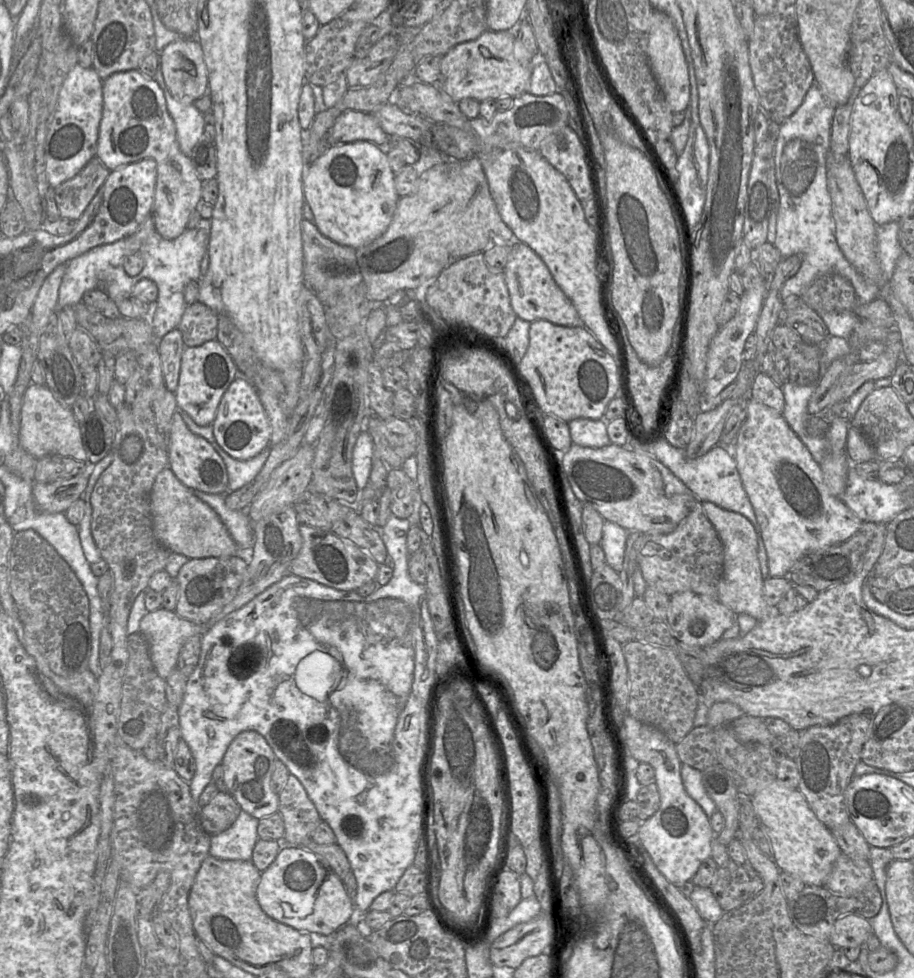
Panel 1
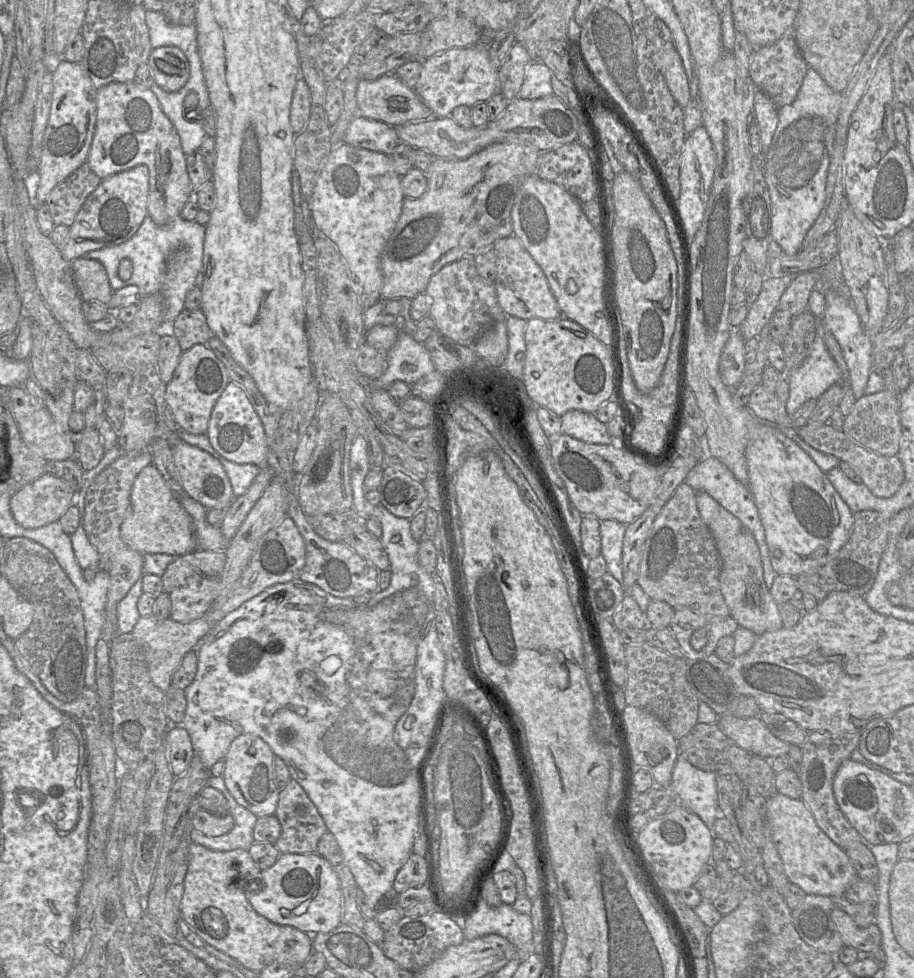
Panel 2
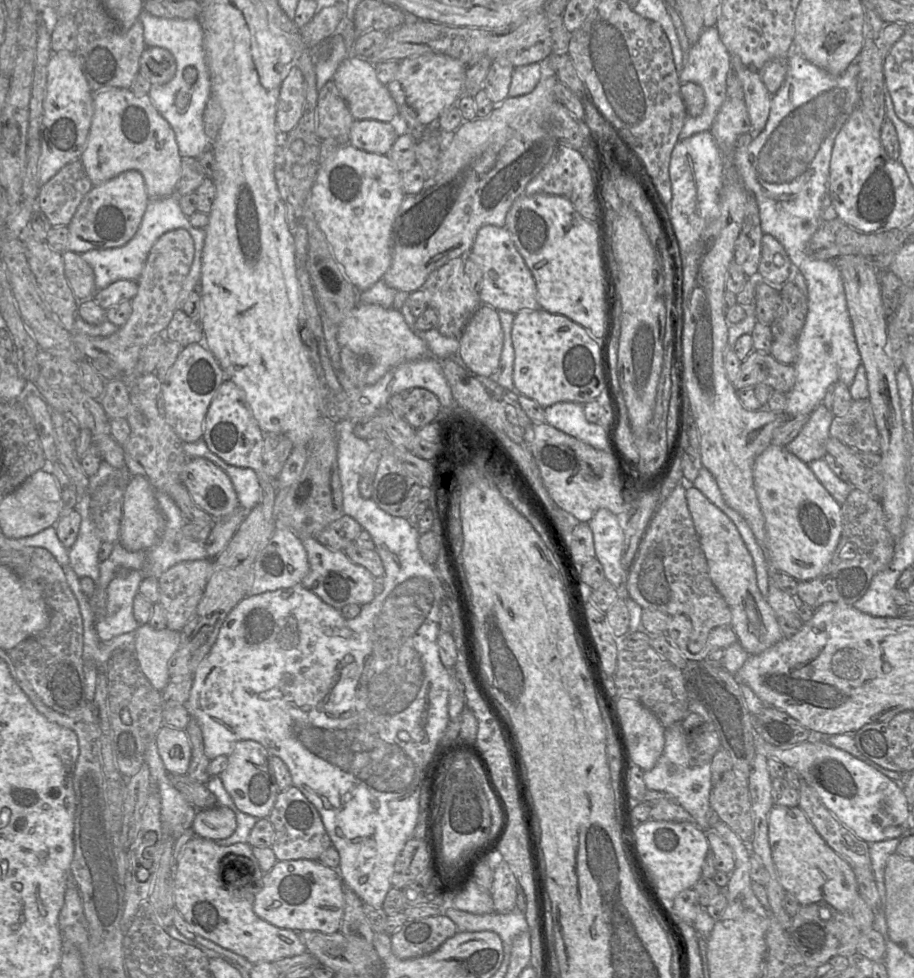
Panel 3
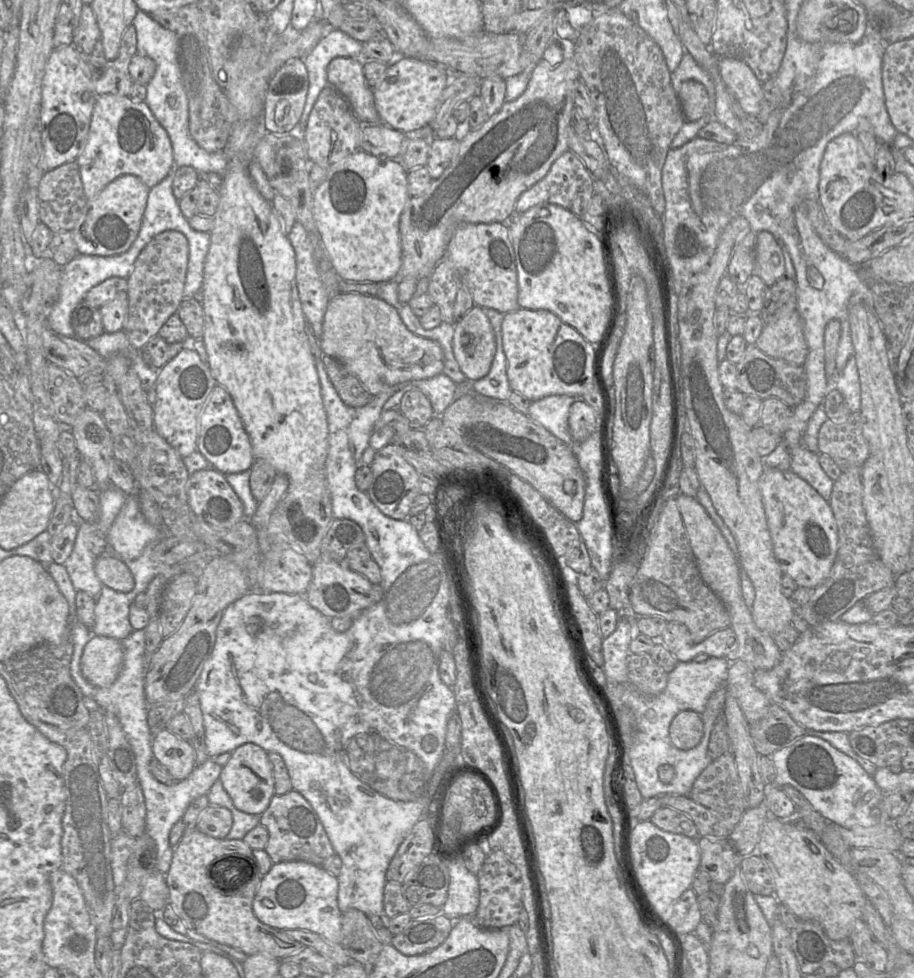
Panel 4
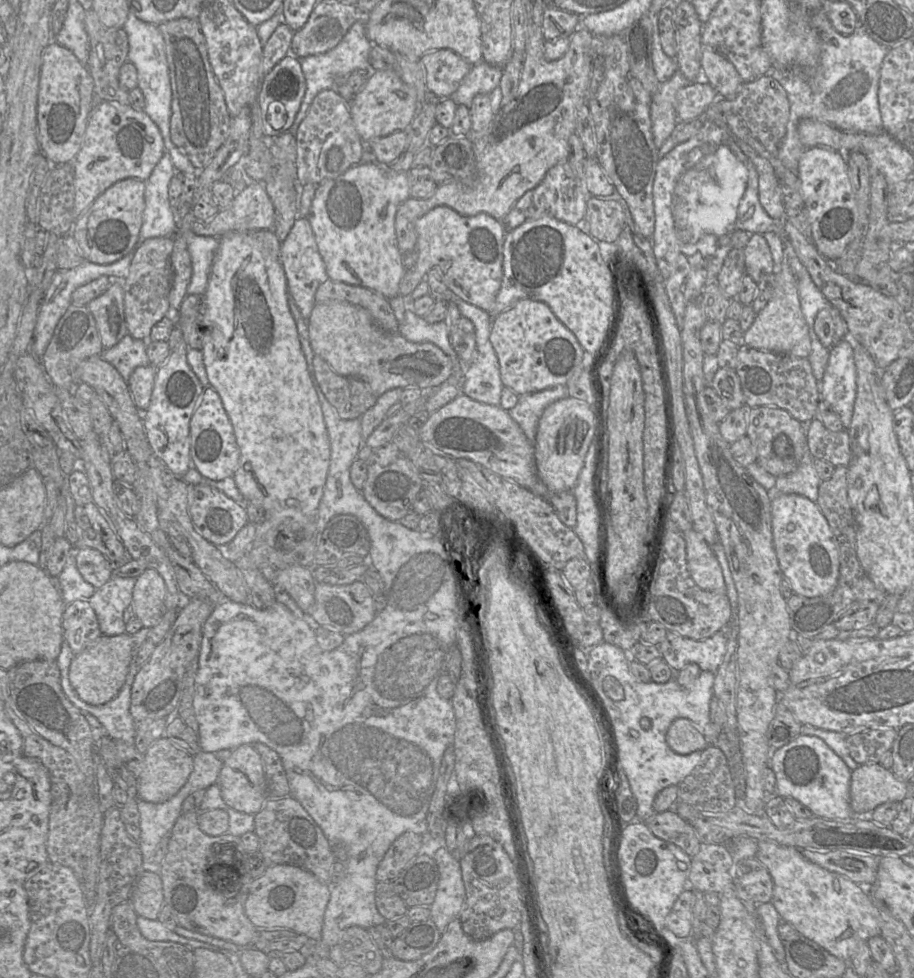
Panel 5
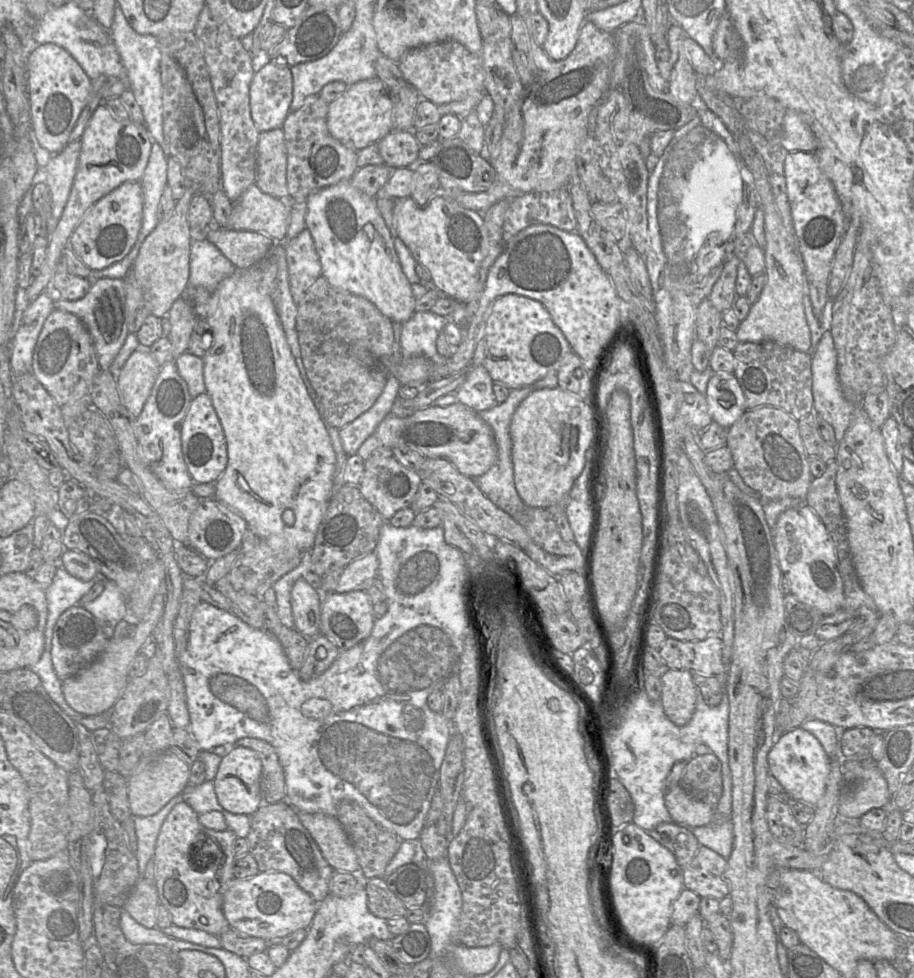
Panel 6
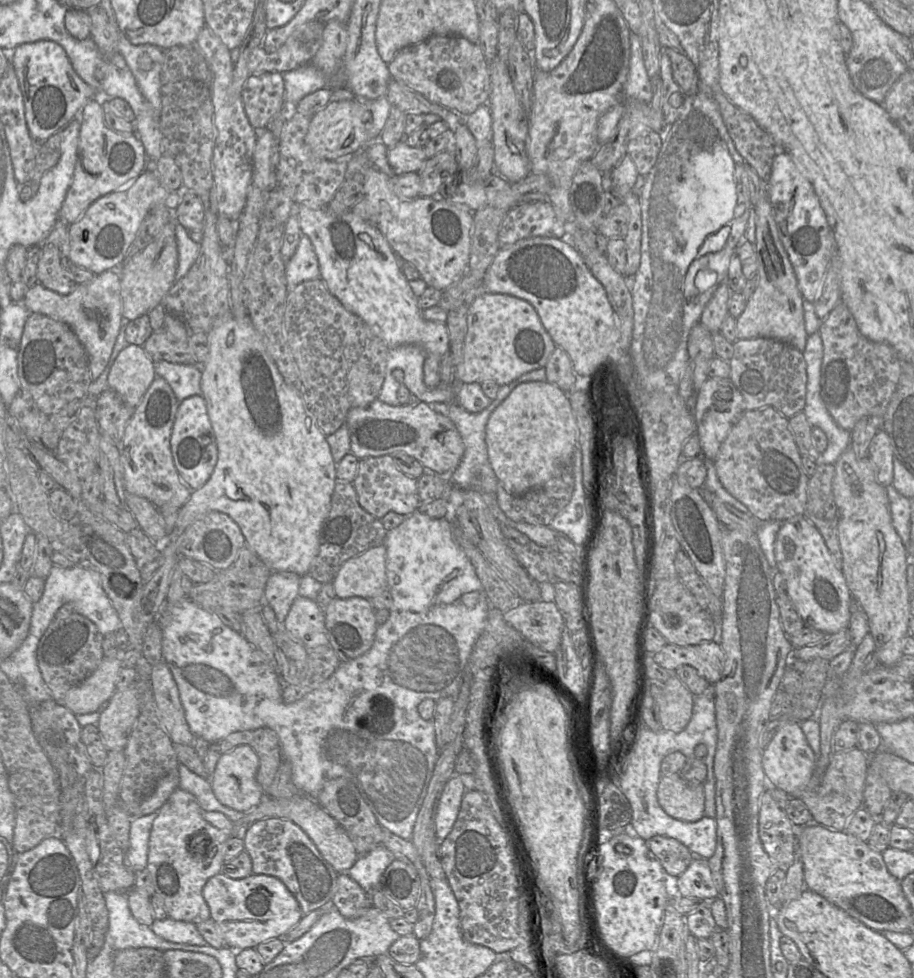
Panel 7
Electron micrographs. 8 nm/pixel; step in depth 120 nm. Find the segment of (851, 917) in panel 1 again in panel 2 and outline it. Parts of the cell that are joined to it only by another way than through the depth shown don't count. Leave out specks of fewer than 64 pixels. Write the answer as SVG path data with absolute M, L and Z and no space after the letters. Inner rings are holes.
M841 910L832 911L831 918L844 946L867 953L881 946L881 932L875 924L859 927L848 914Z

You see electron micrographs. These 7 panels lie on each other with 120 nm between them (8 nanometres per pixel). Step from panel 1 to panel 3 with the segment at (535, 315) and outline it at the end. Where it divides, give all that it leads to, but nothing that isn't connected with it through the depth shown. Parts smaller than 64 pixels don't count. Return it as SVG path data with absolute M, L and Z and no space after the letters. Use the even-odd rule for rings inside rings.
M486 225L480 228L467 256L481 268L483 273L482 287L479 291L482 304L514 314L539 307L534 278L506 227Z

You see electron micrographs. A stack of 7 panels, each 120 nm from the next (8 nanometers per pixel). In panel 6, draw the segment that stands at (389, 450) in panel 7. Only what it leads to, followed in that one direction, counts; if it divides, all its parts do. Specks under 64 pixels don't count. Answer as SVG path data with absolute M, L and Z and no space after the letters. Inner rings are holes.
M459 403L447 407L431 405L407 417L386 416L358 449L357 455L364 461L379 448L406 446L425 458L445 458L457 470L470 478L485 474L497 460L497 446L491 428L478 412Z

